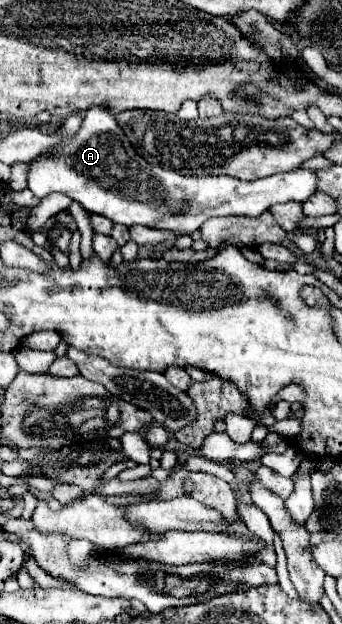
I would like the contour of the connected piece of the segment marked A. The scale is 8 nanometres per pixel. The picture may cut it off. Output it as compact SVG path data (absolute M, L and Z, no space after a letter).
M92 106L86 110L82 128L76 138L66 140L58 154L40 158L30 164L28 188L34 196L44 198L50 192L64 192L80 202L88 212L110 218L116 224L142 224L158 230L190 234L212 216L248 216L258 218L278 202L304 202L318 190L314 170L292 170L254 182L242 182L230 176L184 176L174 170L148 164L130 146L114 110Z

